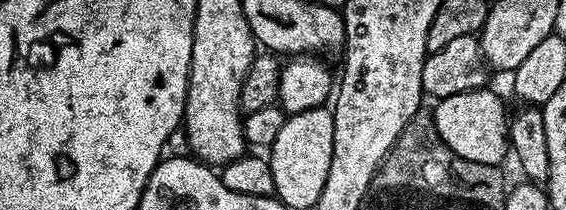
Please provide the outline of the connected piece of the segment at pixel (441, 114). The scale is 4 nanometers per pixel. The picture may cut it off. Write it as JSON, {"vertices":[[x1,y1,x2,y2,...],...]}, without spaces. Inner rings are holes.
{"vertices":[[482,89,480,91,468,91,467,93,455,93,446,99,436,100,435,106,432,108,431,114,435,121,435,129,439,133,439,137,451,149,451,153,455,153,457,158,466,159,470,165,478,167,496,167,504,164,506,155,510,154,509,146,509,121,510,116,505,115,505,103,490,89]]}

